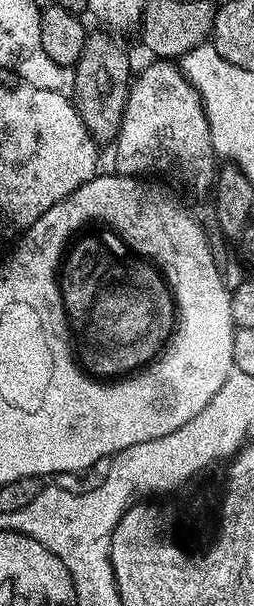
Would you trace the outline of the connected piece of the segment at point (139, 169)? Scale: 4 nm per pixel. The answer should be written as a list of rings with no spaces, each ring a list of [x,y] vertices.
[[[155,59],[152,61],[154,61],[152,65],[149,66],[139,78],[136,76],[129,85],[127,101],[123,104],[123,122],[119,127],[119,136],[116,137],[113,142],[113,148],[115,148],[115,165],[119,168],[116,170],[125,177],[144,177],[147,179],[159,179],[155,177],[164,177],[165,180],[172,181],[173,184],[180,185],[181,188],[188,189],[191,193],[199,193],[195,195],[203,195],[206,189],[208,192],[208,190],[214,186],[217,176],[217,158],[215,156],[215,148],[211,142],[211,132],[209,131],[207,116],[203,110],[203,101],[200,99],[198,93],[195,92],[194,87],[188,83],[187,78],[183,76],[178,64],[172,63],[170,60]]]

